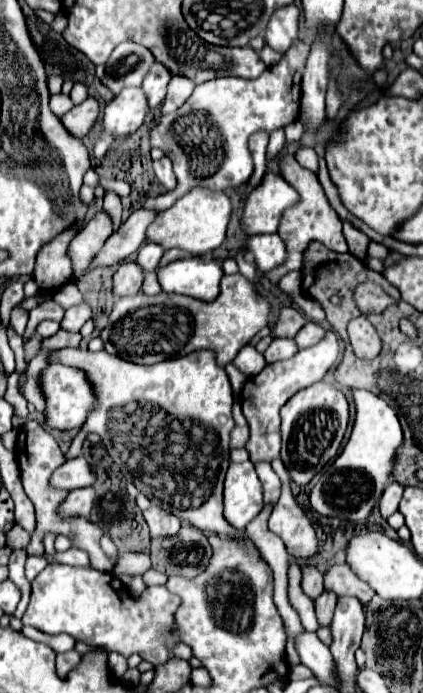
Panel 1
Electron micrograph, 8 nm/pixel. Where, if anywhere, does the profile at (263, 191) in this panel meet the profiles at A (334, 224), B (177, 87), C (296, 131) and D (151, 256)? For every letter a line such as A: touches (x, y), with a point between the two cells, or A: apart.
A: touches (292, 206)
B: apart
C: apart
D: apart

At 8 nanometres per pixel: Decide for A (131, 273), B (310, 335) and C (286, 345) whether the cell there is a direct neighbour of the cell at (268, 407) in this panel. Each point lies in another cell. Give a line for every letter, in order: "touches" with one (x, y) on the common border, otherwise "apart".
A: apart
B: touches (316, 342)
C: touches (284, 358)

